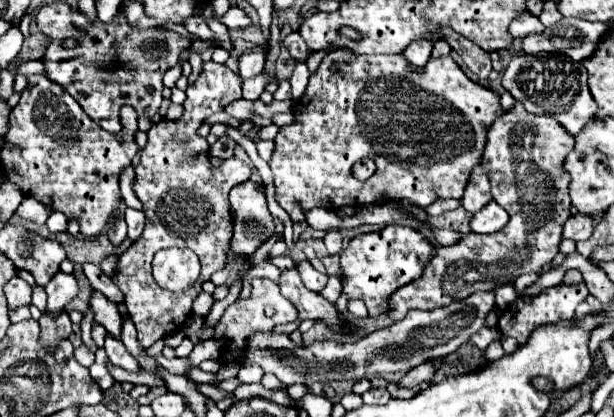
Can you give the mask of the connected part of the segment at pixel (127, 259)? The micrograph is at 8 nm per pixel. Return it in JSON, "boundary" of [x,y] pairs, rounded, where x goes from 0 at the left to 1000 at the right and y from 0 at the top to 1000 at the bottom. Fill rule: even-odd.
{"boundary":[[[337,146],[337,151],[331,151],[331,170],[327,170],[324,189],[311,209],[305,209],[301,223],[305,223],[305,257],[301,257],[298,281],[292,290],[262,290],[262,295],[249,300],[243,309],[243,319],[239,319],[243,338],[239,338],[239,353],[230,362],[226,396],[220,400],[220,444],[217,444],[217,453],[220,453],[220,468],[226,472],[226,482],[233,492],[246,492],[246,501],[236,496],[236,516],[239,516],[236,549],[233,549],[230,568],[197,612],[197,621],[194,621],[194,655],[184,669],[184,679],[204,707],[204,731],[207,731],[207,746],[210,746],[220,784],[223,784],[223,818],[226,818],[226,827],[233,837],[249,827],[256,813],[262,813],[262,808],[269,808],[275,799],[292,794],[301,779],[305,760],[314,746],[318,712],[331,698],[327,679],[344,669],[344,659],[366,635],[370,578],[376,573],[376,554],[379,554],[376,530],[370,530],[370,511],[373,511],[370,468],[373,468],[376,448],[402,434],[406,420],[409,420],[409,400],[399,386],[383,381],[383,376],[366,381],[357,405],[344,405],[344,391],[340,391],[340,343],[331,329],[321,324],[324,300],[337,281],[344,281],[347,271],[357,271],[376,242],[393,237],[393,185],[383,180],[366,156],[353,156],[347,146]],[[249,492],[265,492],[265,506],[252,501]],[[265,592],[311,592],[324,612],[324,621],[327,621],[327,669],[324,669],[321,688],[311,693],[311,703],[275,703],[275,698],[262,693],[252,679],[252,669],[246,659],[246,621]]]}

